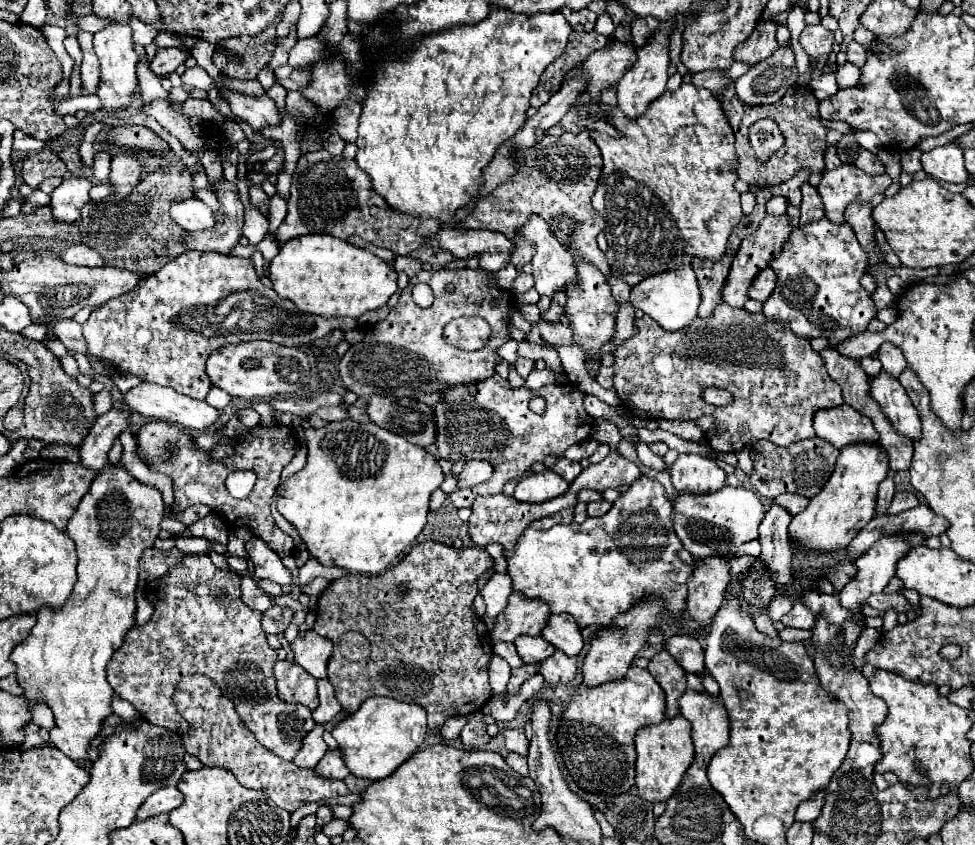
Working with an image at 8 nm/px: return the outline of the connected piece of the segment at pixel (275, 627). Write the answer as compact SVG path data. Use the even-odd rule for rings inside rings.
M273 606L263 614L263 630L265 634L283 634L287 624L293 620L293 610L283 606Z

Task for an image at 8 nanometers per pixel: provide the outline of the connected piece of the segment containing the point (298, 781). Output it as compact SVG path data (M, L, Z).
M187 676L179 682L175 690L175 704L181 716L189 722L189 732L181 736L183 748L197 756L203 766L217 766L229 770L243 786L253 788L269 796L279 808L293 812L299 806L315 800L329 800L335 796L349 794L349 788L343 780L327 780L321 778L311 768L299 768L293 762L285 762L273 752L267 752L255 736L245 728L241 718L237 716L229 698L225 698L219 686L207 676Z

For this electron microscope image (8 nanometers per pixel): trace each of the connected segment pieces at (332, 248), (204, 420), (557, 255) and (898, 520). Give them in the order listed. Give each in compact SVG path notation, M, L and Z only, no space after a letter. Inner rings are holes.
M323 234L297 236L281 244L279 254L269 264L269 278L279 298L291 300L301 312L323 318L359 318L387 304L397 292L397 272L393 266L363 248Z
M141 382L139 386L131 388L129 392L123 394L123 402L133 410L139 412L145 418L155 418L155 420L167 420L167 422L177 422L185 428L197 430L197 432L207 432L215 426L217 418L219 418L219 410L215 410L213 406L209 406L205 400L193 400L191 396L179 394L173 388L165 388L159 384L151 384L151 382Z
M531 216L525 226L519 228L519 236L537 242L537 256L533 258L535 290L545 296L555 296L555 292L567 292L571 284L577 282L577 268L573 256L567 252L555 236L551 236L549 224L541 216Z
M921 504L901 514L883 514L875 516L849 544L849 556L857 558L865 550L869 550L879 536L887 536L887 532L921 532L925 536L941 536L949 528L947 520L937 516L929 506Z

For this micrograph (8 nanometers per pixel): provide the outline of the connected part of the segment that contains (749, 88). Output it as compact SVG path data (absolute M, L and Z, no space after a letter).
M779 46L771 58L749 68L749 72L737 80L735 92L747 106L775 104L791 86L795 86L797 76L793 50Z

